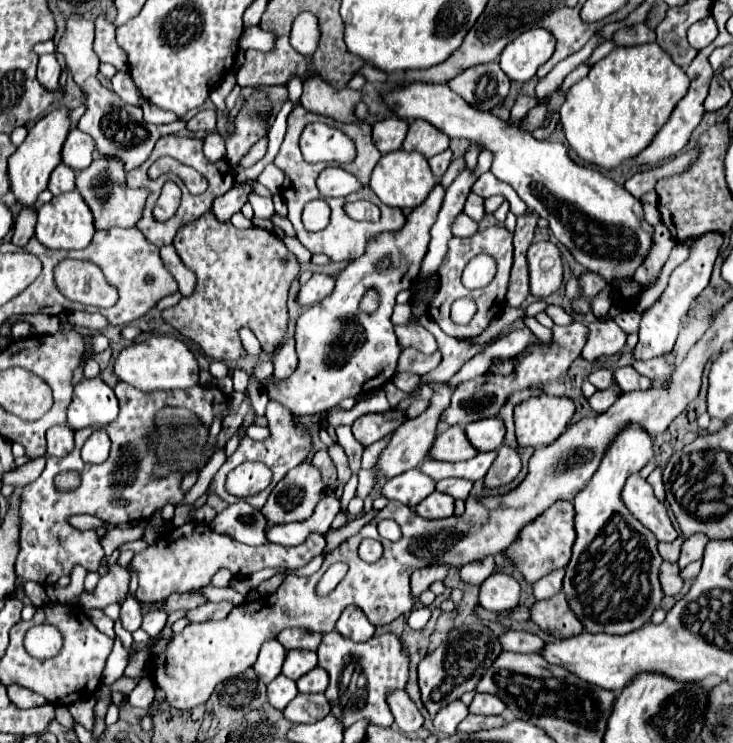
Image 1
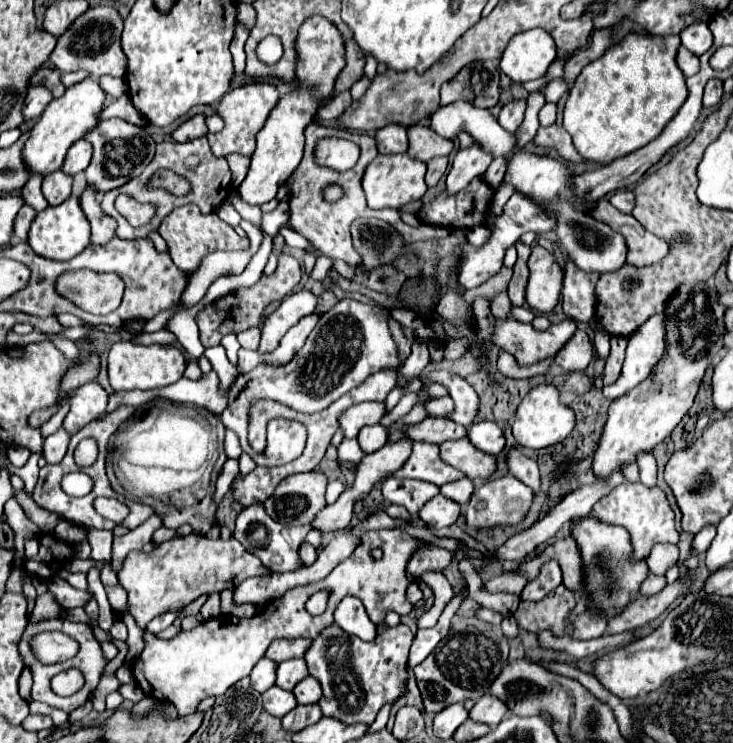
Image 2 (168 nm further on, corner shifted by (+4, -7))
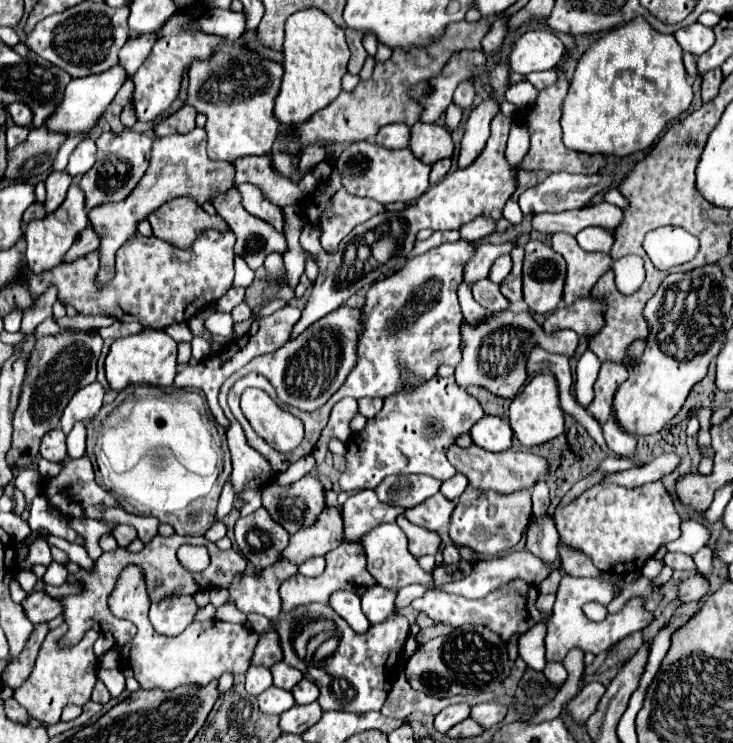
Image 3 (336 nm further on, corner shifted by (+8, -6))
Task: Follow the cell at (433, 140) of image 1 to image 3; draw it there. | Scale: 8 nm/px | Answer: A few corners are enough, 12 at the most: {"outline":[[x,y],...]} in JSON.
{"outline":[[416,122],[410,150],[424,164],[452,158],[444,126]]}

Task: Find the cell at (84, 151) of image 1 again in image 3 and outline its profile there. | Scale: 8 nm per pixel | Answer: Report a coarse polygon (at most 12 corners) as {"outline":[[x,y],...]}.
{"outline":[[86,138],[72,152],[66,172],[82,176],[96,162],[96,144]]}

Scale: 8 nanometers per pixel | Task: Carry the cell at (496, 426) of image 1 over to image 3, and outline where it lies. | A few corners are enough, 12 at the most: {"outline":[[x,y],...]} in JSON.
{"outline":[[484,416],[472,426],[474,444],[488,452],[510,450],[508,420]]}

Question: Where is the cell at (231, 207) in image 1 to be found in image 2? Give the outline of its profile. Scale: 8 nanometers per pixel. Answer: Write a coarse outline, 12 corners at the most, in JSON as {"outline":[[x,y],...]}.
{"outline":[[310,17],[298,33],[300,89],[256,137],[250,205],[276,197],[302,159],[304,129],[344,67],[340,31]]}

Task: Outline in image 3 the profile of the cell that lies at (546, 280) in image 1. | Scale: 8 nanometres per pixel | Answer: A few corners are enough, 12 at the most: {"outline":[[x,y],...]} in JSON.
{"outline":[[530,240],[524,302],[550,314],[562,302],[566,262]]}

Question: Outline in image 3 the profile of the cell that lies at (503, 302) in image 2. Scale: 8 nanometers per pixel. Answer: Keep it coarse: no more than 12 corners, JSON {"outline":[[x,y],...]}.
{"outline":[[508,254],[498,256],[488,278],[502,282],[512,268]]}

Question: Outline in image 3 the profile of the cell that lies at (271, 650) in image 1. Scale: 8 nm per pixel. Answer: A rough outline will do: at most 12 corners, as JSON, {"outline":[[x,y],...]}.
{"outline":[[252,666],[246,672],[246,692],[262,694],[272,686],[266,668]]}

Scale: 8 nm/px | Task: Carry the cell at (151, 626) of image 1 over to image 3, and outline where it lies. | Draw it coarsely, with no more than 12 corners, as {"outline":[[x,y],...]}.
{"outline":[[170,596],[150,606],[158,634],[178,636],[194,622],[192,596]]}

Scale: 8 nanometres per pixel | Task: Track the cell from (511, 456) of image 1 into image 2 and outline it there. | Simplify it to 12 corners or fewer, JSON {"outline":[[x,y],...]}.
{"outline":[[508,473],[476,487],[466,521],[478,529],[524,519],[532,489]]}

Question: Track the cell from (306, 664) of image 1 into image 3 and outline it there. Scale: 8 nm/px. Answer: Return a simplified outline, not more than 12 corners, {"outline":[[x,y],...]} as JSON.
{"outline":[[284,662],[270,668],[274,686],[292,690],[302,672]]}

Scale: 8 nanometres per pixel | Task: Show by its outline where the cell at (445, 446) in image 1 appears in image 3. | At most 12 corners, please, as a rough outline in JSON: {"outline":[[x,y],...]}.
{"outline":[[448,450],[470,488],[532,490],[550,464],[532,452]]}

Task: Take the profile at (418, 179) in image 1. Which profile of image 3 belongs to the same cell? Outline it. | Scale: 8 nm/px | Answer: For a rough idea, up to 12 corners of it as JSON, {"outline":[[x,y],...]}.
{"outline":[[354,142],[336,158],[348,194],[414,202],[430,166],[410,148]]}

